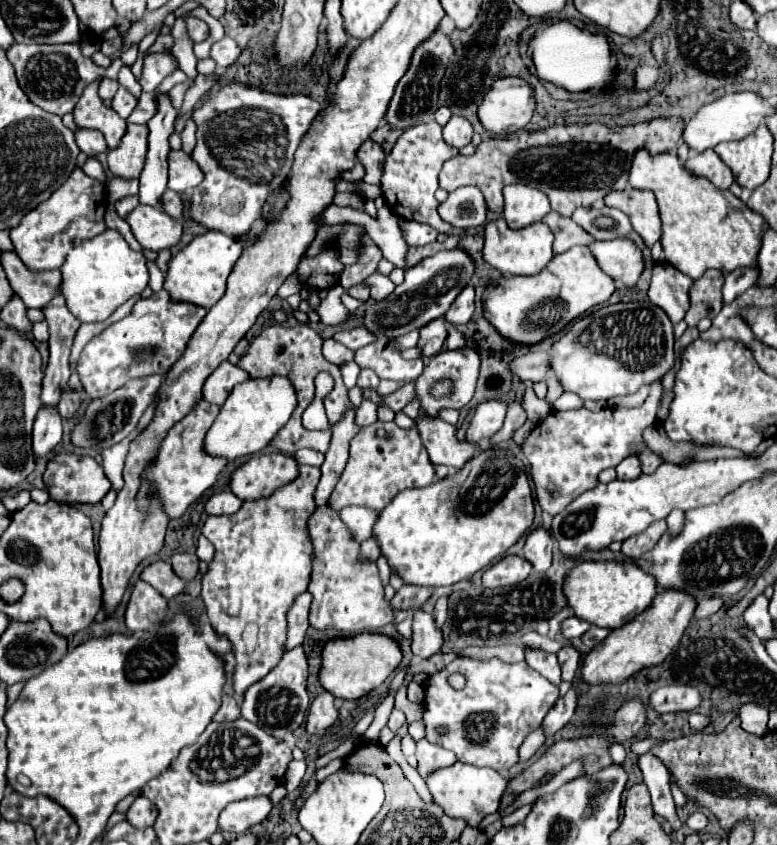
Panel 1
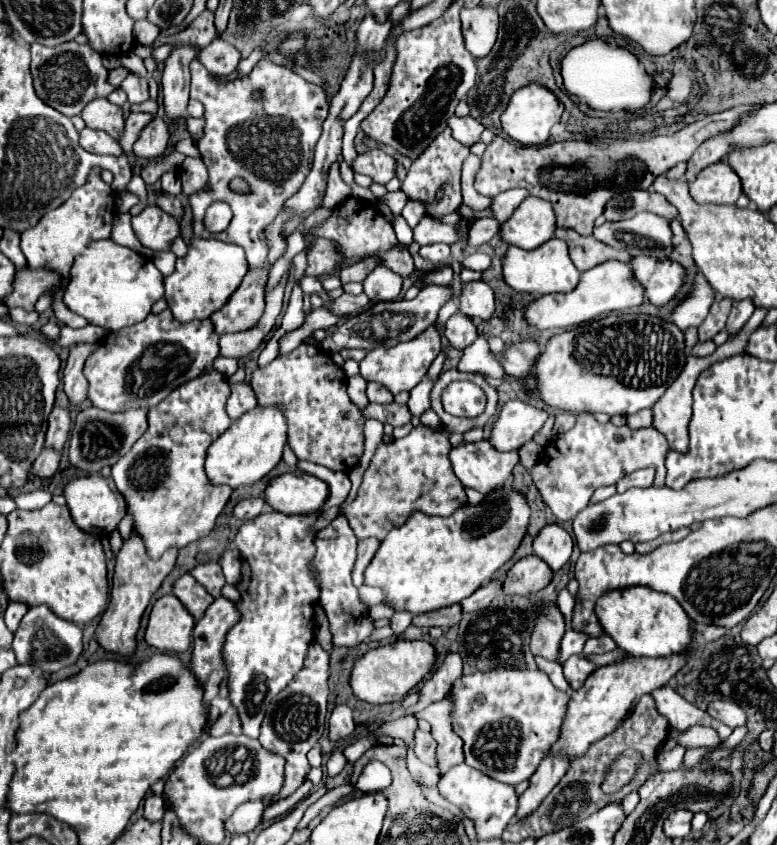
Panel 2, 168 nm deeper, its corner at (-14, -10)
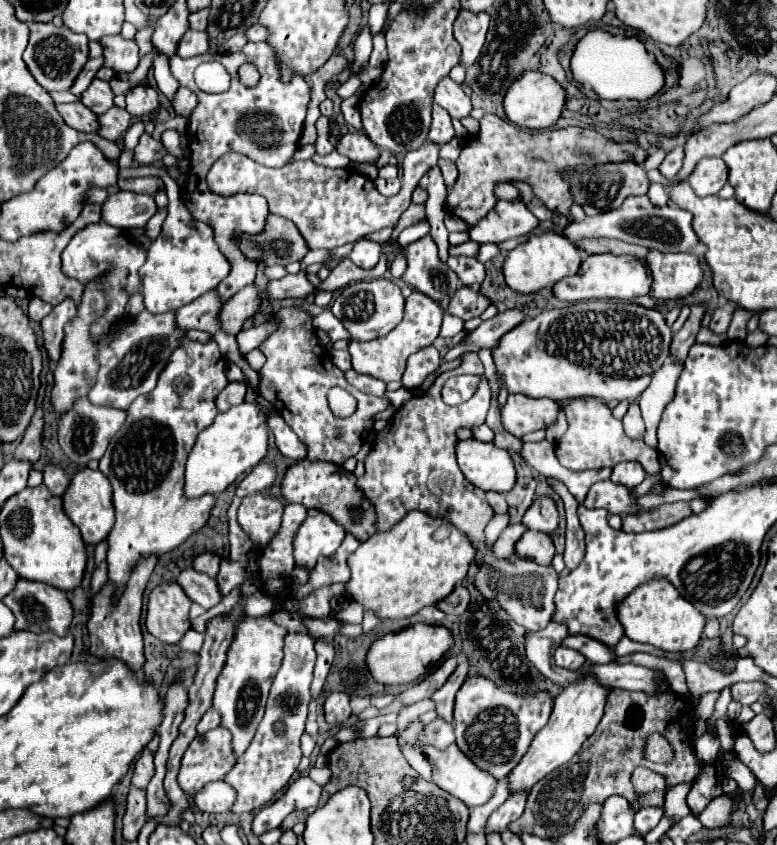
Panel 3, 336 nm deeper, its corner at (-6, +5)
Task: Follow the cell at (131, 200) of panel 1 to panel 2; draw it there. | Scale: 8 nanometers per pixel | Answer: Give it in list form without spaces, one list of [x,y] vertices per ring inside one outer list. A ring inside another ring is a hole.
[[[134,174],[132,180],[130,180],[130,184],[128,184],[128,188],[126,188],[130,194],[134,194],[134,196],[138,196],[140,198],[140,202],[144,204],[144,206],[148,206],[148,194],[146,194],[146,184],[144,184],[144,180],[138,176],[138,174]]]

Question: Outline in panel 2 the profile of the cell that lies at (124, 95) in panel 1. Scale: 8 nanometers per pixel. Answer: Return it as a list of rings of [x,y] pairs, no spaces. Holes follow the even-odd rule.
[[[130,74],[130,76],[120,84],[120,88],[128,94],[128,102],[130,102],[130,104],[140,104],[140,102],[144,102],[144,100],[150,98],[146,78],[138,78],[138,76]]]

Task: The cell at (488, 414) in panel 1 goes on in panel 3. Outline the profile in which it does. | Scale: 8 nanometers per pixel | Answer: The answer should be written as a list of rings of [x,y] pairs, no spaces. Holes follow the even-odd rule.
[[[508,395],[508,403],[502,409],[502,425],[516,437],[546,429],[556,423],[562,405],[552,399],[532,399],[526,395]]]

